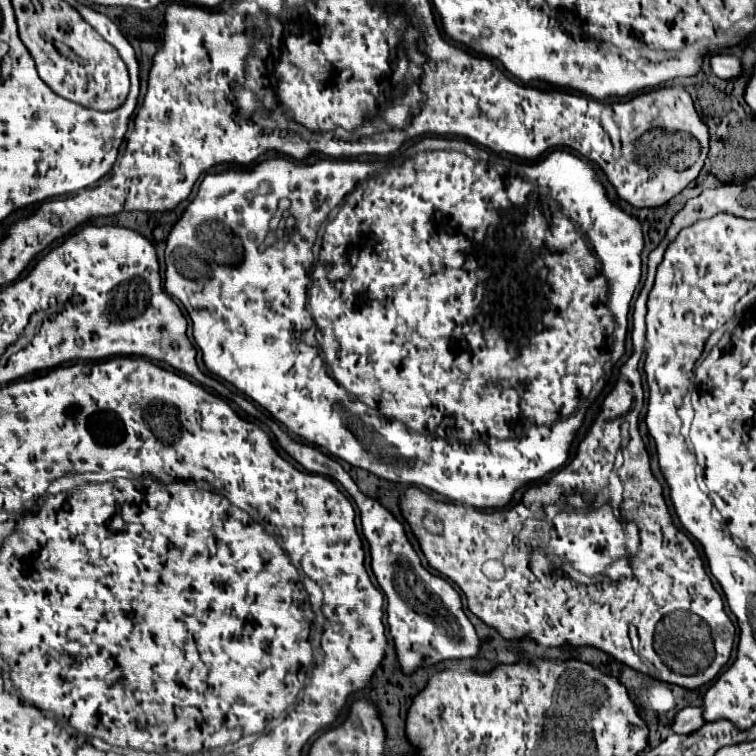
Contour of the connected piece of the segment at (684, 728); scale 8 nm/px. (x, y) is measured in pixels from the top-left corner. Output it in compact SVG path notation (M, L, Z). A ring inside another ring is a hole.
M683 708L681 712L677 712L671 728L675 734L691 734L695 730L699 730L705 724L703 716L701 716L701 708Z

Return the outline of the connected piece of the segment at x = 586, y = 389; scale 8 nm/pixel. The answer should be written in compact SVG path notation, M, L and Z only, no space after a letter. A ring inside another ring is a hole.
M429 136L423 138L423 142L419 142L415 148L423 152L393 162L382 163L379 159L370 162L319 160L315 164L303 164L303 162L293 162L289 158L271 158L257 164L251 170L225 170L221 174L207 174L199 186L195 200L187 206L187 210L173 226L167 238L165 290L187 308L187 314L193 320L193 336L197 346L203 352L203 362L207 370L217 378L231 382L245 396L249 396L251 400L267 408L273 414L273 418L281 422L291 434L303 438L309 444L325 448L333 456L349 462L351 466L365 468L385 480L423 486L449 500L463 502L475 508L497 508L509 504L513 492L519 486L535 482L565 464L577 428L581 426L587 411L602 392L597 380L603 376L603 364L610 364L609 354L611 354L613 330L615 330L613 320L621 322L621 330L627 330L629 306L641 280L639 254L643 250L643 232L639 222L633 216L625 214L617 202L607 198L605 188L601 186L593 164L577 158L575 154L569 154L569 151L555 149L543 160L517 162L513 166L511 158L485 152L485 150L479 150L479 158L473 160L477 156L473 148L477 150L477 146L465 140L445 140L445 138ZM463 152L469 154L471 158L465 156ZM535 182L539 186L545 186L549 190L549 196L555 198L561 206L551 208L551 202L545 200L545 190L537 190ZM281 198L291 200L289 214L295 218L295 226L291 232L287 232L287 242L265 246L269 222ZM343 198L345 204L339 208L337 216L325 228L325 248L317 264L313 256L313 244L317 240L319 226L327 220L329 212L343 202ZM201 226L203 226L203 236L197 238L197 230L201 230ZM603 274L609 278L609 286ZM307 288L309 288L309 314L305 314ZM311 326L315 330L319 350L299 340L299 332Z

